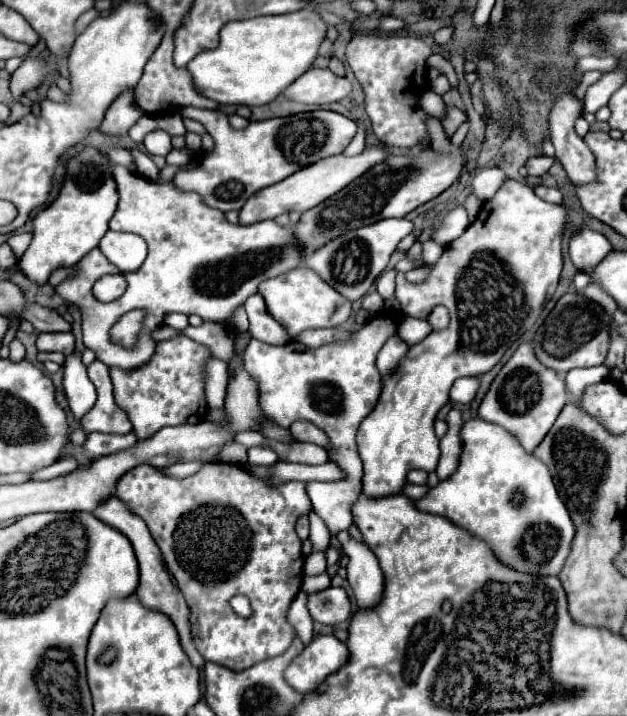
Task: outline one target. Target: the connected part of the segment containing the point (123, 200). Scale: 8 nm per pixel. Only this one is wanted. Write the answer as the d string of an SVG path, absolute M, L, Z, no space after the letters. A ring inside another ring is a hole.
M113 165L113 179L119 193L119 205L109 222L109 228L141 235L147 241L149 255L139 271L123 275L127 281L127 291L117 301L97 303L91 293L97 279L119 273L99 249L93 249L85 255L85 259L81 259L81 263L77 263L79 275L63 281L57 287L57 293L81 309L83 343L85 347L93 349L99 359L87 367L88 377L97 389L97 403L81 419L81 427L89 433L99 431L121 435L131 431L131 423L125 411L113 401L109 367L131 371L145 365L157 347L151 333L163 323L167 313L197 313L203 321L225 323L233 317L235 309L257 291L261 281L299 267L303 257L293 241L293 229L281 227L273 219L247 227L233 225L221 211L207 207L205 201L201 201L201 195L177 189L173 181L153 183L121 165ZM133 309L147 309L147 319L137 347L123 349L111 343L109 329L123 313Z

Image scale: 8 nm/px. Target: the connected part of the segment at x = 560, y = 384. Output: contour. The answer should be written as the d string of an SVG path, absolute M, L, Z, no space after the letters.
M521 343L513 357L503 365L499 375L493 379L479 407L479 417L489 423L497 423L509 433L513 433L519 439L519 443L525 445L525 451L533 453L533 449L553 427L565 403L567 391L563 377L553 369L545 367L541 361L537 361L533 343Z

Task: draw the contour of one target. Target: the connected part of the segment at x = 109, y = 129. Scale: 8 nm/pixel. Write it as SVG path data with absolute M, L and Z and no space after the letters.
M133 91L123 93L119 99L113 101L113 105L107 109L107 115L101 123L101 133L111 137L125 137L129 129L141 119L141 109L137 109L133 101Z

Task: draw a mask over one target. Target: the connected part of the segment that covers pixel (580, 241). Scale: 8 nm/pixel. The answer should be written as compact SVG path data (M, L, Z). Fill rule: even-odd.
M587 227L575 229L569 239L569 257L577 269L595 267L611 249L611 243L601 233Z

